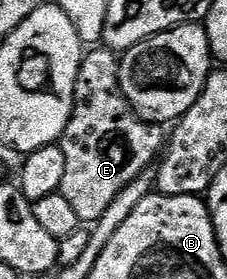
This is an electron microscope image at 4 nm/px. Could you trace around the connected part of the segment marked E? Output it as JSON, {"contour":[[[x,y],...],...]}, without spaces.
{"contour":[[[103,46],[93,47],[89,52],[92,53],[80,61],[78,82],[74,82],[72,117],[58,141],[62,154],[66,154],[66,174],[59,192],[69,200],[81,222],[100,220],[106,214],[106,206],[134,178],[157,163],[166,144],[165,129],[158,124],[147,124],[122,94],[117,53]]]}

